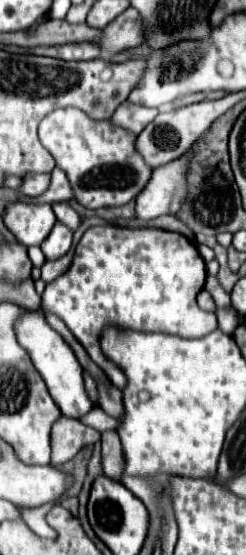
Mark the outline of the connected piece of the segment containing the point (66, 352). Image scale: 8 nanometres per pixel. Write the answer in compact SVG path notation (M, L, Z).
M25 313L19 321L17 321L17 337L19 343L27 349L35 369L41 373L43 381L47 383L47 389L53 397L53 401L59 405L61 413L65 417L83 417L87 415L95 405L85 389L85 381L83 381L83 367L79 365L75 353L71 351L71 347L63 341L63 337L53 331L45 317L41 313Z

